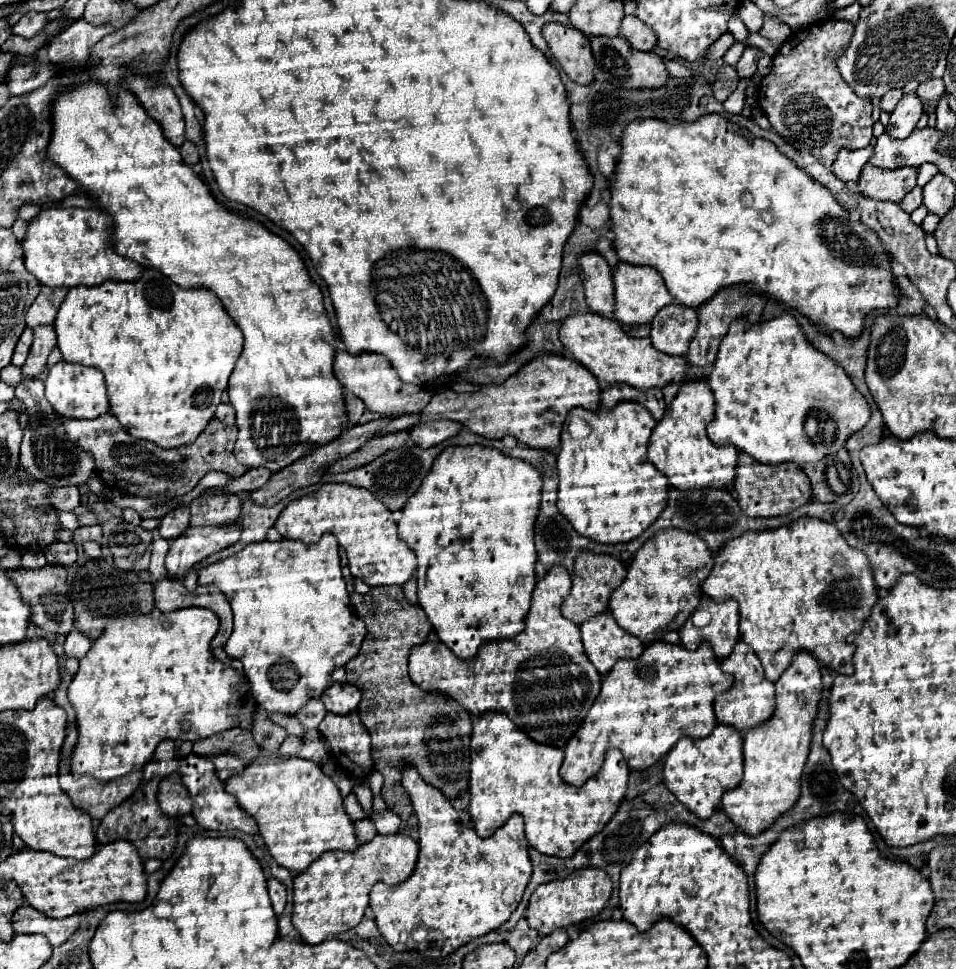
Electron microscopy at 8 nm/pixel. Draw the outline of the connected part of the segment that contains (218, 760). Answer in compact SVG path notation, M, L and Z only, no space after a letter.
M219 754L219 756L213 756L213 764L215 764L215 770L217 770L217 776L221 782L225 782L229 776L233 774L239 774L245 766L243 762L233 756L233 754Z

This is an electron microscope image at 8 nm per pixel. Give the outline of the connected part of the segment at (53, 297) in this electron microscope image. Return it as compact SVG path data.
M43 286L41 294L37 296L37 300L33 302L33 306L29 308L25 320L29 328L37 328L43 324L53 324L59 306L63 304L65 296L67 296L69 288L47 288Z

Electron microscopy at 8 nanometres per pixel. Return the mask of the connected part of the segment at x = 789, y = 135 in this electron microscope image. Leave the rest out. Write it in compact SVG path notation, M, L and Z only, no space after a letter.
M831 18L793 32L773 56L773 68L759 84L759 106L773 130L795 150L813 154L825 168L831 168L839 150L865 148L873 138L869 98L859 98L835 66L835 58L845 50L851 34L851 22Z

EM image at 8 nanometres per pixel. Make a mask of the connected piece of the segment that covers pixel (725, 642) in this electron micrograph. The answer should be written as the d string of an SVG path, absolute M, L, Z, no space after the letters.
M703 596L701 604L685 622L685 626L679 630L679 636L681 636L683 646L689 650L697 650L701 642L707 642L711 644L719 660L727 658L733 652L733 646L739 642L739 636L741 636L739 634L739 604L735 600L715 602L709 596Z

